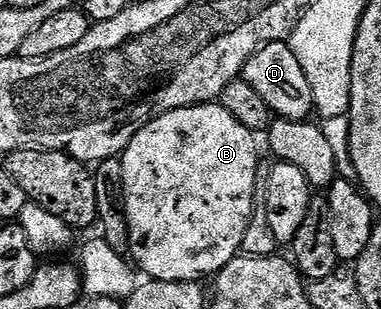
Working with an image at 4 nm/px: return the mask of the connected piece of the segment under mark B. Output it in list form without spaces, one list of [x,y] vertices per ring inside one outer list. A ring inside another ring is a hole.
[[[218,101],[213,103],[197,103],[195,107],[181,107],[175,111],[164,113],[156,117],[140,133],[132,137],[120,158],[124,169],[124,201],[126,202],[126,216],[130,230],[129,258],[136,264],[139,272],[146,271],[149,267],[158,267],[156,278],[160,281],[173,283],[189,283],[201,280],[201,275],[213,277],[221,271],[228,261],[232,261],[241,252],[244,233],[248,229],[248,221],[252,217],[252,193],[256,185],[256,169],[260,165],[258,159],[258,139],[254,132],[249,131]]]

